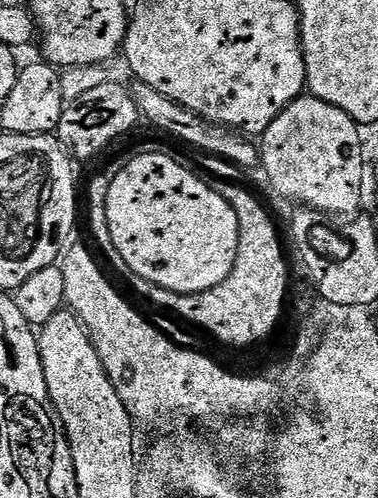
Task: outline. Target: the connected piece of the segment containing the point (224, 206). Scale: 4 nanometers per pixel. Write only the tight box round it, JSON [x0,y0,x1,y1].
[106,155,238,295]

